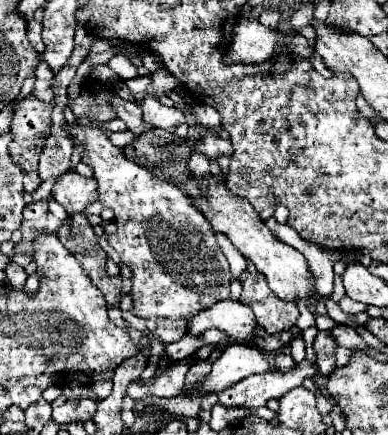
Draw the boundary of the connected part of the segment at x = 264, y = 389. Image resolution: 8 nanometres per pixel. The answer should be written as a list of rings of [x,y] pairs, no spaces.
[[[303,359],[297,363],[289,373],[261,373],[261,375],[251,375],[233,387],[227,387],[225,391],[217,393],[219,403],[227,407],[247,407],[247,409],[257,409],[261,405],[267,405],[269,399],[279,399],[283,397],[289,389],[299,387],[303,379],[315,377],[317,363]]]

